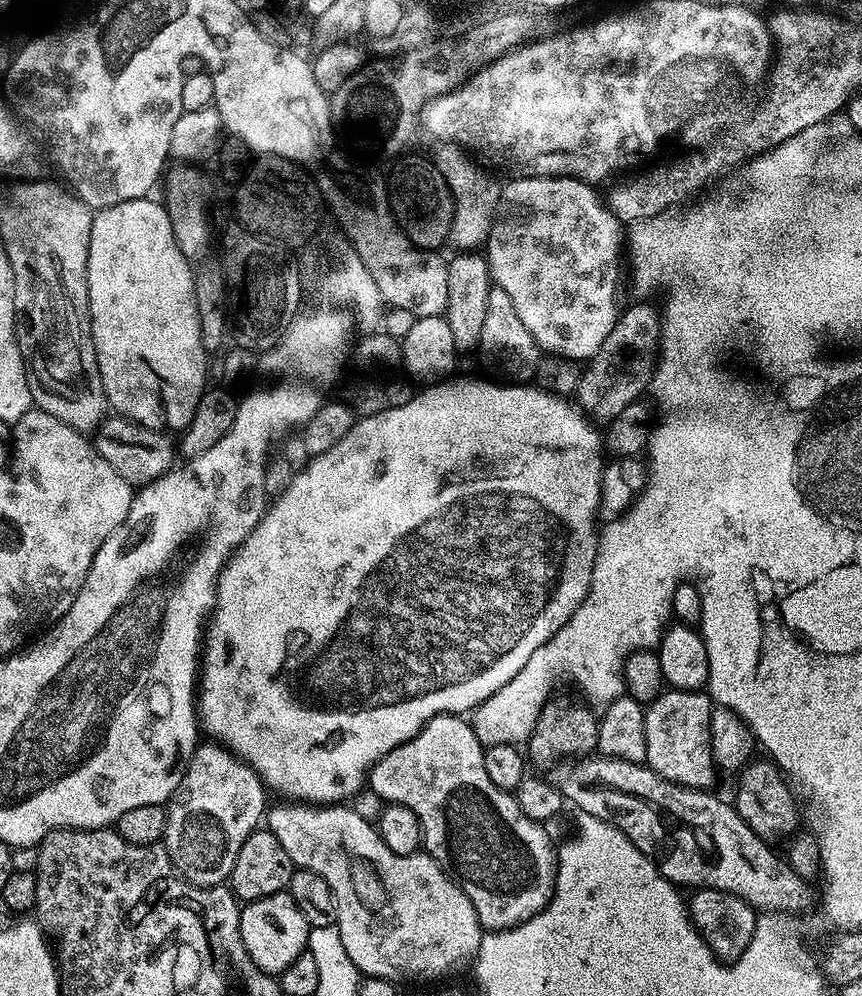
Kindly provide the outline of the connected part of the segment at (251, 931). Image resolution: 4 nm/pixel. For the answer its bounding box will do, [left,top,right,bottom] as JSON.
[240,891,310,974]

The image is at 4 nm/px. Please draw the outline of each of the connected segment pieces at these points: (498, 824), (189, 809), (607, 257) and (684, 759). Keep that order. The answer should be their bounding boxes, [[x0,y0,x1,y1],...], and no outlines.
[[367,714,556,930],[162,742,266,888],[486,176,626,362],[644,691,716,789]]

